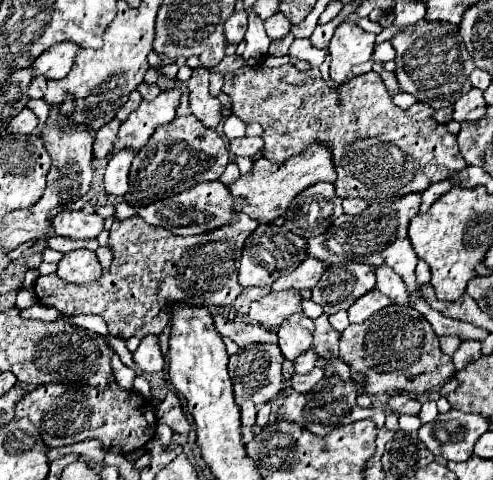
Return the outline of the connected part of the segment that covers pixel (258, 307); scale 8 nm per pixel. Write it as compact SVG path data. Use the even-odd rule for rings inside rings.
M295 290L271 292L251 304L249 322L261 324L265 328L277 328L283 320L287 320L287 316L295 312L303 312L301 300L303 300L301 292Z

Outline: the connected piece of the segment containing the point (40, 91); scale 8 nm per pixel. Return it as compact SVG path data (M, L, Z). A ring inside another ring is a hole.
M43 76L41 78L33 78L31 84L29 84L29 90L27 90L27 96L29 98L43 98L45 96L45 88L47 88L45 82L47 80Z

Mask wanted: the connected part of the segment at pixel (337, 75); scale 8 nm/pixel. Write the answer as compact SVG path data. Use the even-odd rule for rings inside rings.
M349 20L339 24L327 48L331 54L331 78L343 82L353 66L371 60L373 46L375 34L365 32L363 28Z

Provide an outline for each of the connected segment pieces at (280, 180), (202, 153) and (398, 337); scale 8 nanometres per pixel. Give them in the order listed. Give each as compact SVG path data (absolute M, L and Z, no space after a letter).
M319 144L307 146L301 154L293 156L287 162L277 164L277 166L271 166L269 160L263 156L257 158L253 162L253 168L249 174L239 176L239 180L229 184L229 192L233 196L239 196L245 200L243 204L239 204L239 212L245 212L251 218L267 224L273 218L283 216L285 210L289 208L291 200L301 190L305 190L307 186L311 186L315 182L335 182L335 168L331 166L331 152L327 152L327 148L323 148Z
M159 76L157 86L161 90L169 88L179 88L183 98L177 108L177 116L173 122L159 126L149 142L135 154L135 160L131 164L129 172L129 192L125 194L125 202L141 208L147 204L153 204L157 200L163 200L167 196L179 194L183 190L193 188L199 182L205 180L219 180L221 174L225 172L229 164L229 150L223 138L217 134L217 130L205 128L191 112L187 106L187 82L181 82L177 78L167 78Z
M397 304L375 312L361 324L349 324L341 334L339 358L367 376L365 394L381 394L389 388L423 394L443 386L455 374L451 356L441 352L431 324L413 308L399 308Z

